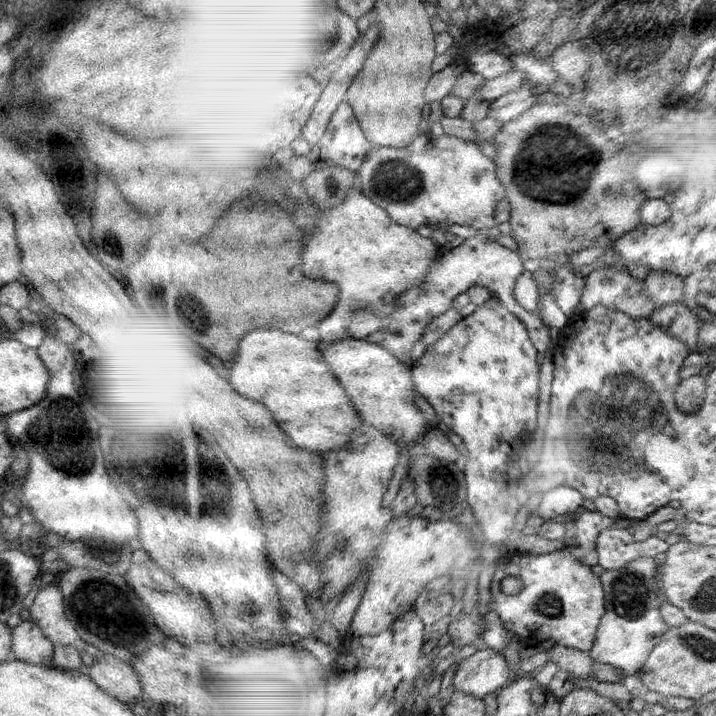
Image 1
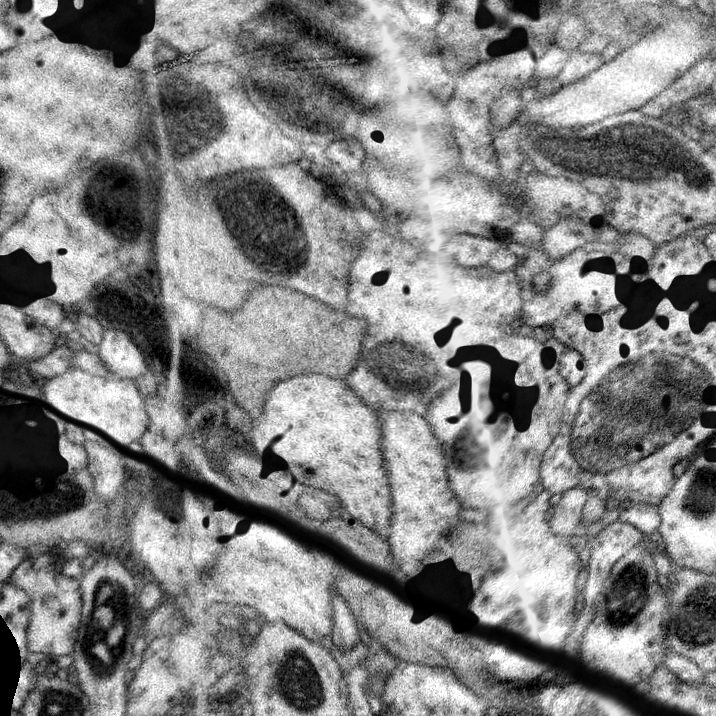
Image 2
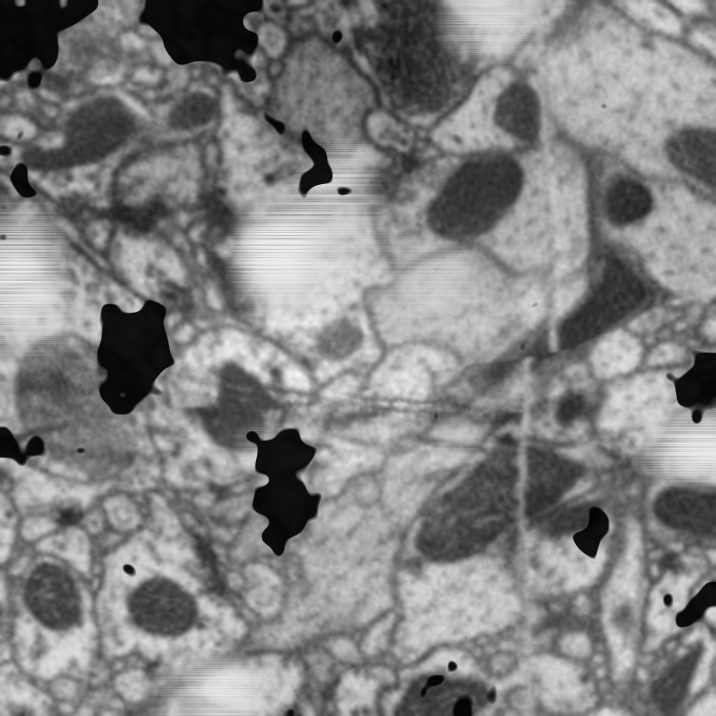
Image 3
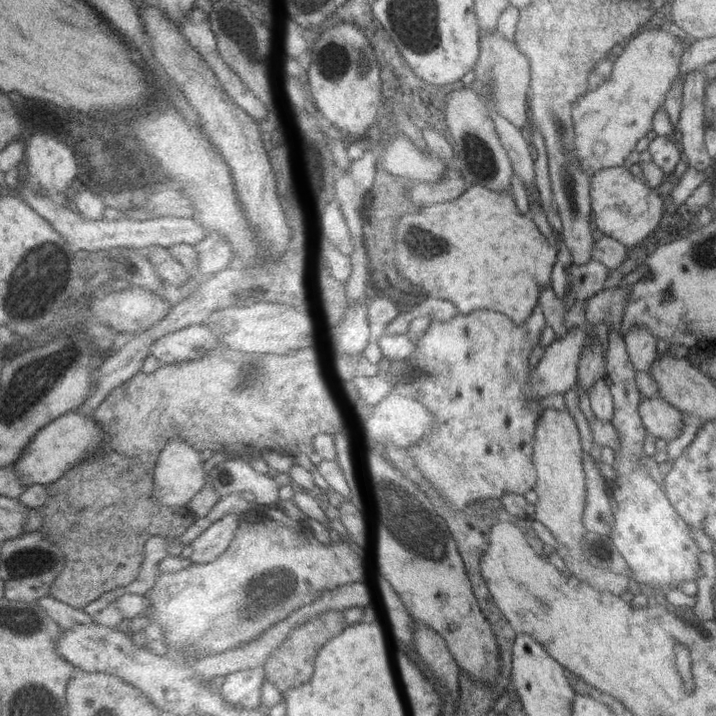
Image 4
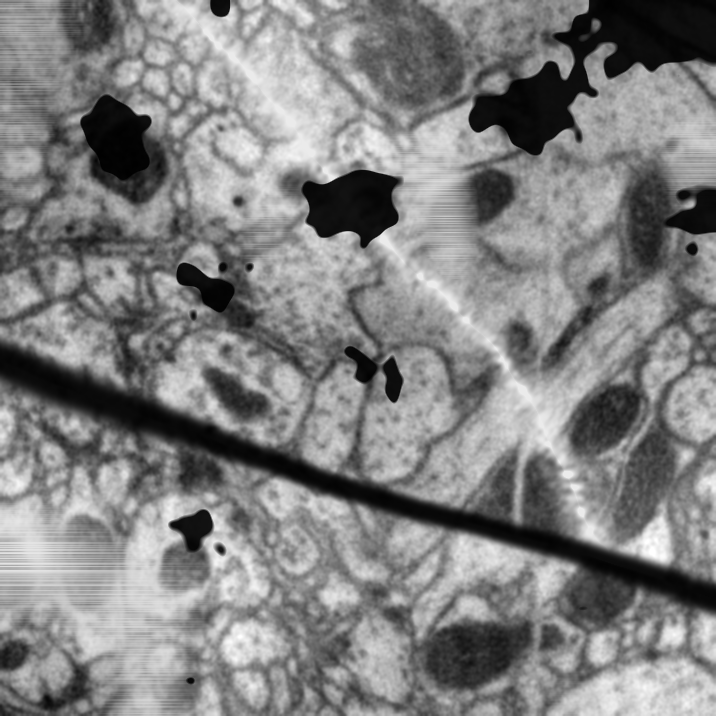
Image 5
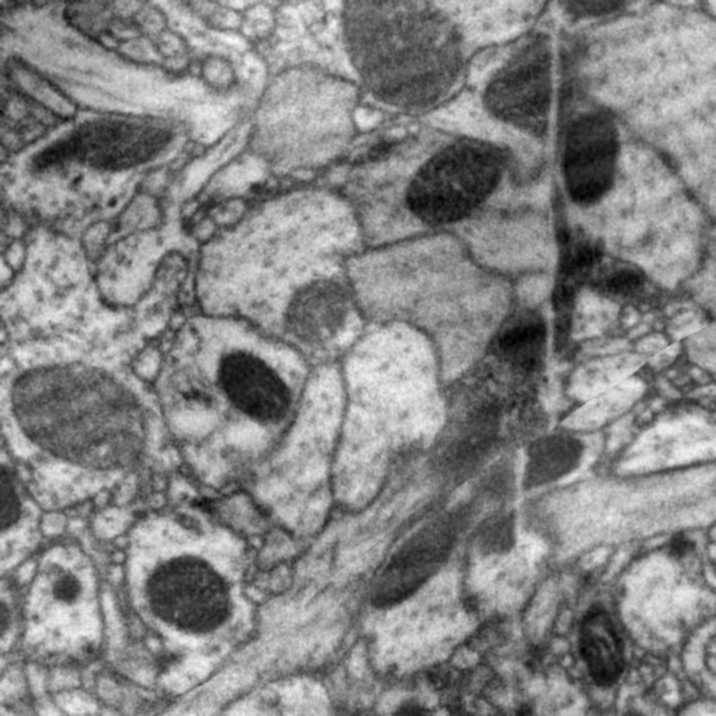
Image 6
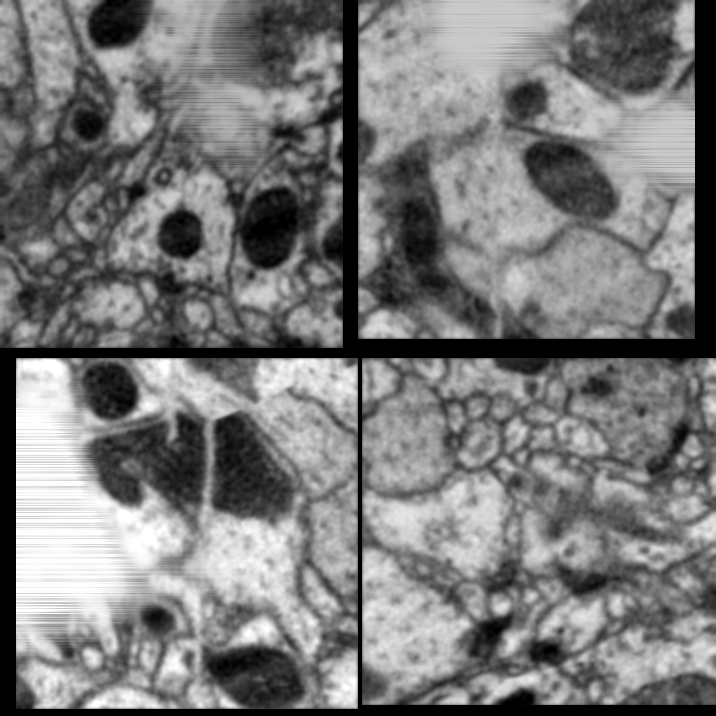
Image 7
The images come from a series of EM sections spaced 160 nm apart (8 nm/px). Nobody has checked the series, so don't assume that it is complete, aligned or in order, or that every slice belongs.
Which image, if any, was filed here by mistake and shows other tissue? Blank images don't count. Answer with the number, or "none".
4

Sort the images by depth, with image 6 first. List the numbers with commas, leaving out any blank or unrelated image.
6, 2, 3, 7, 5, 1

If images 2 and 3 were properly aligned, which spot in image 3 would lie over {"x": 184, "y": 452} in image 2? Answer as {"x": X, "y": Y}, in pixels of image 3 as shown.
{"x": 501, "y": 447}

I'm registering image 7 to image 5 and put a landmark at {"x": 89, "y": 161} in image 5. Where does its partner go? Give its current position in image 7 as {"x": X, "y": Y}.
{"x": 602, "y": 515}

